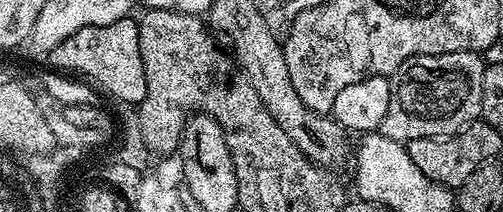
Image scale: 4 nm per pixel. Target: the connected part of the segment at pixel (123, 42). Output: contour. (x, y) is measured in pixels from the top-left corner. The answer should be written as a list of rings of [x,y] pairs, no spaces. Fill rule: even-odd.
[[[125,17],[110,25],[78,29],[78,33],[66,37],[62,45],[47,52],[46,59],[61,72],[77,71],[77,76],[83,77],[101,92],[109,91],[114,98],[124,103],[138,105],[146,97],[146,73],[142,69],[142,53],[138,49],[138,22],[135,18]]]

